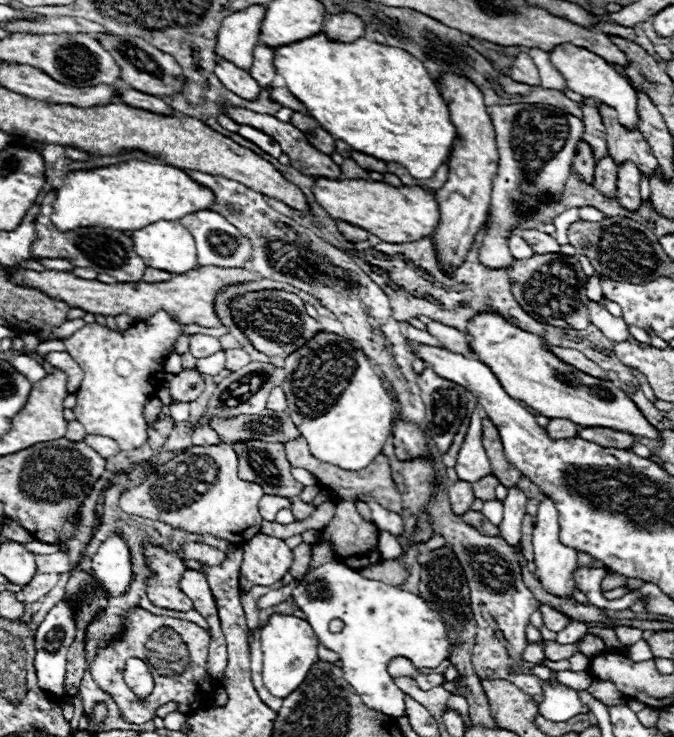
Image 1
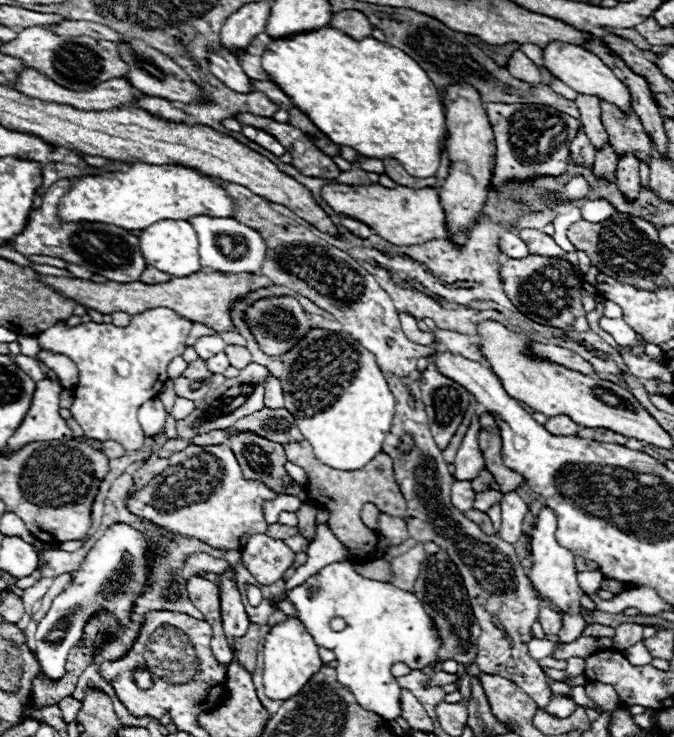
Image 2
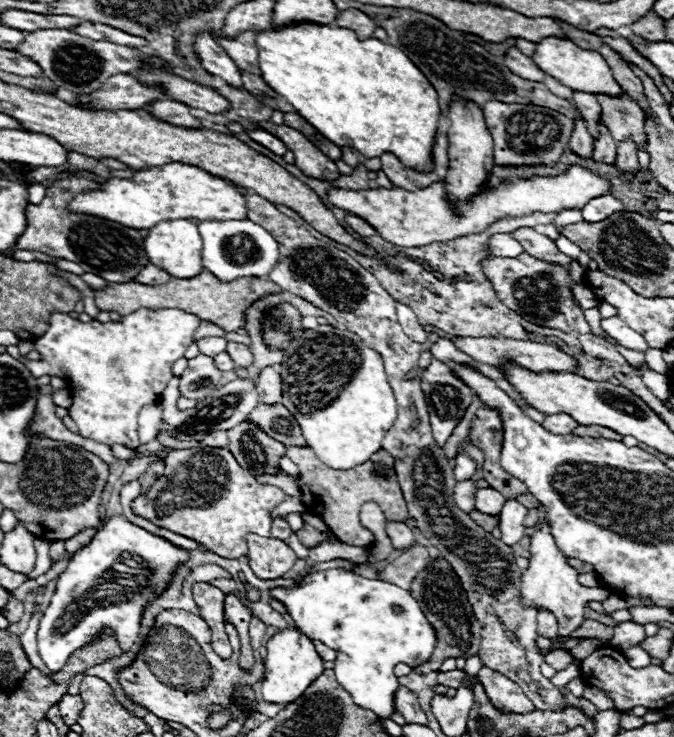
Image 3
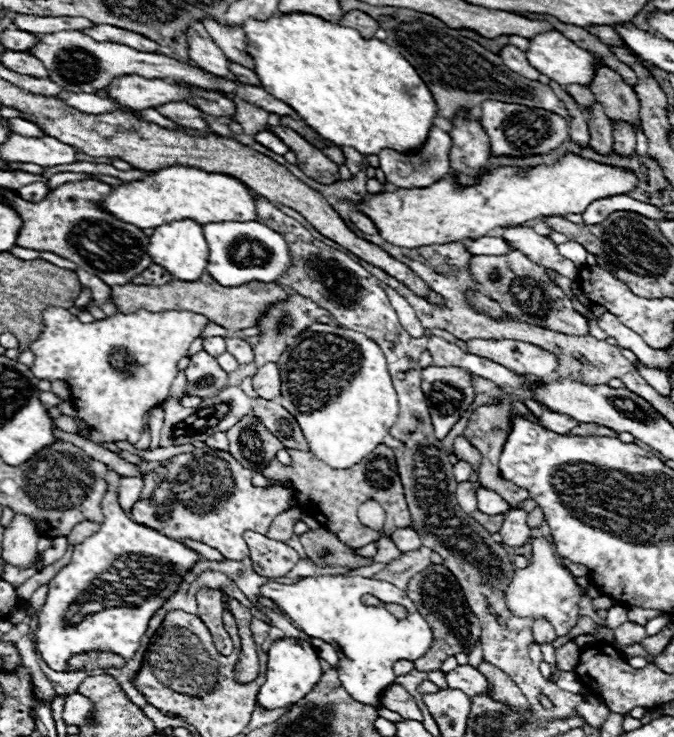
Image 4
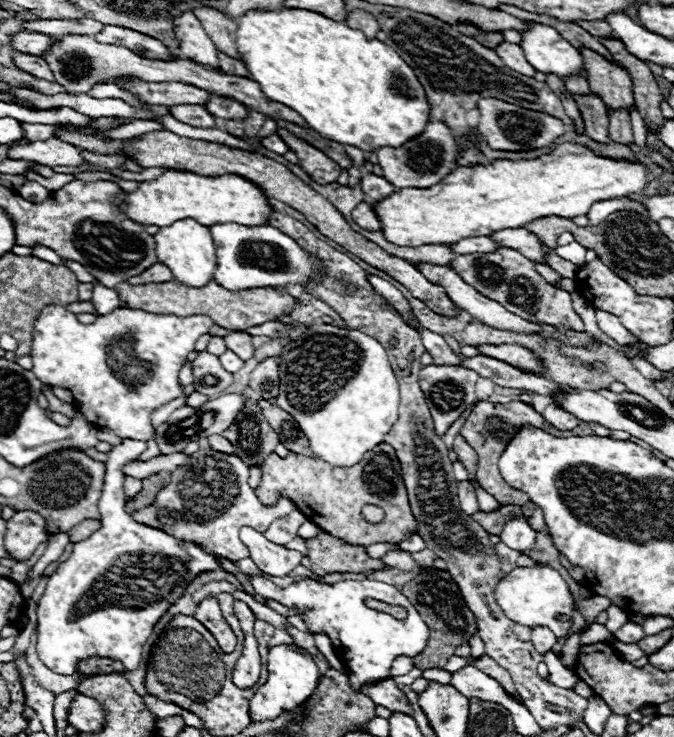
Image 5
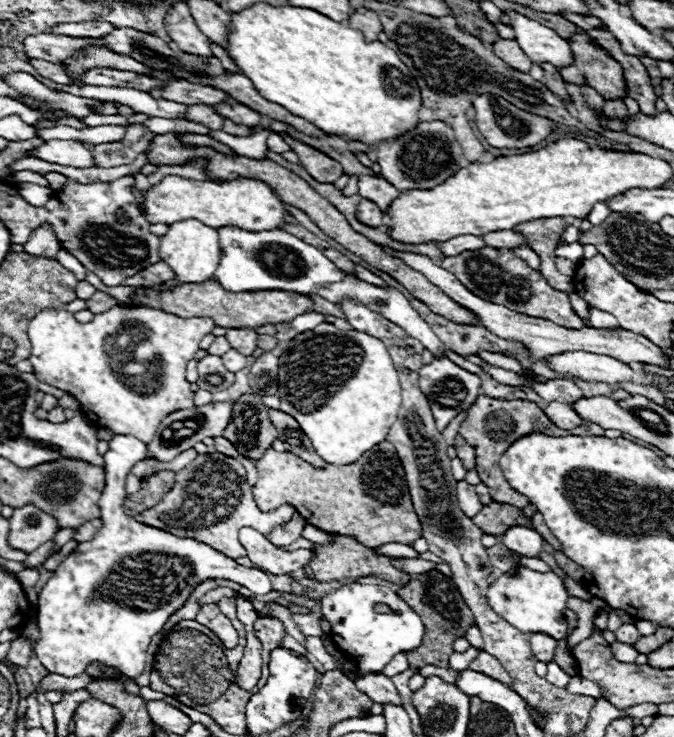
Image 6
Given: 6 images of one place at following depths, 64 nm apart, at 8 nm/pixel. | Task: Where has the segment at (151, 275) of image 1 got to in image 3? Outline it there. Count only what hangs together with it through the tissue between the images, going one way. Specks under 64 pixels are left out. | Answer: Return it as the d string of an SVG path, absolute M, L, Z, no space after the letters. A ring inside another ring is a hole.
M148 264L134 280L140 284L158 286L158 284L166 284L168 280L172 280L172 276L168 272L162 272L162 268L154 268L154 264Z

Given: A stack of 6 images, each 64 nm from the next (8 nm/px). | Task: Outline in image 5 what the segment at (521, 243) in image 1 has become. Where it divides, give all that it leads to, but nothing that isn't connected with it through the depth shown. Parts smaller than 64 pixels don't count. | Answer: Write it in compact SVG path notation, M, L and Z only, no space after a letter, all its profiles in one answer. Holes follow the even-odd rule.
M472 236L472 238L462 238L458 242L448 244L454 254L466 254L466 252L494 252L498 248L488 236Z

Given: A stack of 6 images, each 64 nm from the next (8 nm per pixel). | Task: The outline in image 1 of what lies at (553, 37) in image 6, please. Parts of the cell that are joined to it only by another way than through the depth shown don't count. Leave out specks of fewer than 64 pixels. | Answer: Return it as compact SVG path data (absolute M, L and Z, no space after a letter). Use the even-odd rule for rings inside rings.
M560 44L552 52L548 52L548 56L550 56L550 62L554 64L554 68L568 80L570 90L574 90L586 98L596 98L598 102L604 102L604 104L610 104L612 108L616 108L620 124L624 124L626 128L638 126L638 110L636 110L638 98L636 98L634 88L620 74L616 74L602 56L596 56L590 50L572 46L572 44Z

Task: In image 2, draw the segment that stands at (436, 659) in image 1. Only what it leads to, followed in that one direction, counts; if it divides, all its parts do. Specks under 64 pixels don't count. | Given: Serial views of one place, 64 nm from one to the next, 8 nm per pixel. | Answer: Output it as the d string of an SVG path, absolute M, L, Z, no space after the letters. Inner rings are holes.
M334 562L324 566L320 572L310 576L304 584L292 588L286 592L286 600L294 604L296 618L304 624L304 628L310 632L310 636L324 648L330 648L336 654L336 676L340 684L346 684L350 692L354 694L356 702L362 704L362 708L380 714L386 720L396 720L400 716L400 690L396 678L391 674L392 664L406 662L412 670L420 670L436 660L438 648L440 648L440 634L430 622L430 616L422 608L420 600L406 590L400 590L388 582L368 580L354 572L352 564L348 562ZM332 618L342 618L346 622L346 628L336 632L330 628Z

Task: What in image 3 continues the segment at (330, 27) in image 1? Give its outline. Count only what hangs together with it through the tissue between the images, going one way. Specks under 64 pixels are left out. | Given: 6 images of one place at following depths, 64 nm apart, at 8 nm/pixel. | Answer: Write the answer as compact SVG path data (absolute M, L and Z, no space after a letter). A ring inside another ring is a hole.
M344 10L344 12L340 12L334 24L340 26L340 28L344 26L344 28L354 30L358 34L358 38L372 38L374 30L378 28L374 24L374 20L370 16L366 16L364 12L360 12L360 10Z

